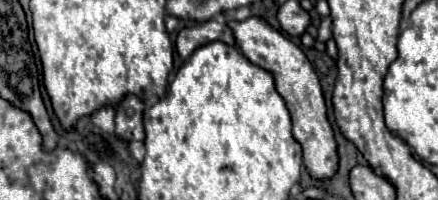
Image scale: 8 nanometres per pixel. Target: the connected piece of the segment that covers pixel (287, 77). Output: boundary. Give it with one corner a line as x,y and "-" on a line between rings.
247,17
243,21
227,19
227,25
233,31
235,45
241,49
241,53
255,65
267,69
275,77
275,85
279,95
285,99
287,109
291,113
293,121
293,137
303,147
303,159
309,169
309,173
317,179
331,177
337,171
337,145
333,139
331,125
327,121
327,107
321,93
319,79
307,61
305,53
285,35
281,35
277,29
273,29
263,17

